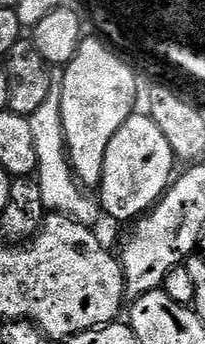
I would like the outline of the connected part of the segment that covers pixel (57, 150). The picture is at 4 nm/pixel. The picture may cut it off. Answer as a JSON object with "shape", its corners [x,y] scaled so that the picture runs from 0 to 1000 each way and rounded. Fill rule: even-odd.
{"shape":[[[254,235],[220,302],[180,314],[141,340],[161,372],[161,410],[180,419],[180,515],[200,535],[200,581],[234,613],[332,622],[385,645],[463,651],[493,634],[493,602],[459,573],[376,526],[376,509],[327,453],[327,410],[298,349],[302,235]],[[371,529],[371,532],[366,532]],[[424,561],[424,564],[420,564]]]}

